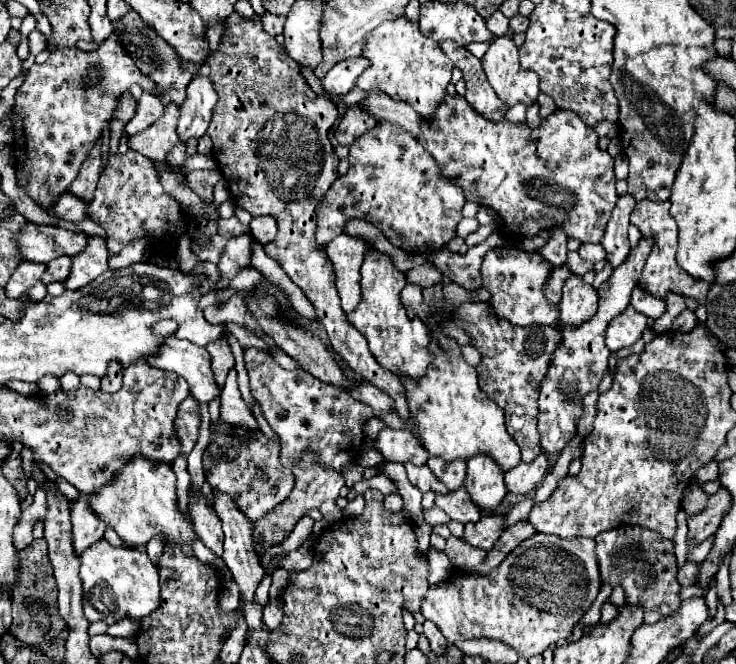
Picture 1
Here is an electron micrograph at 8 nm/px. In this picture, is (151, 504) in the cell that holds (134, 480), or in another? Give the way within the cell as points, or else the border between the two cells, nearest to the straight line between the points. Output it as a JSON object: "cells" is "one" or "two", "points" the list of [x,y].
{"cells":"one","points":[[150,489]]}

